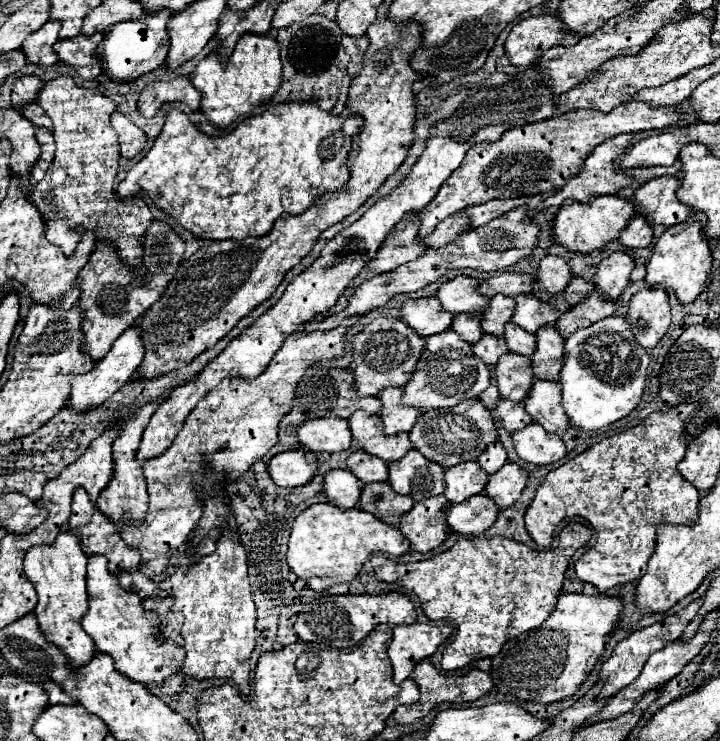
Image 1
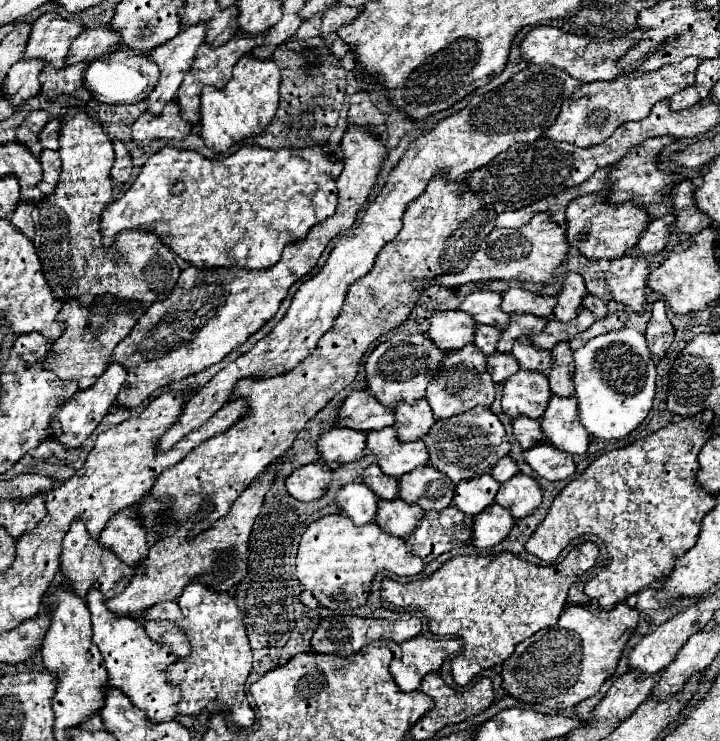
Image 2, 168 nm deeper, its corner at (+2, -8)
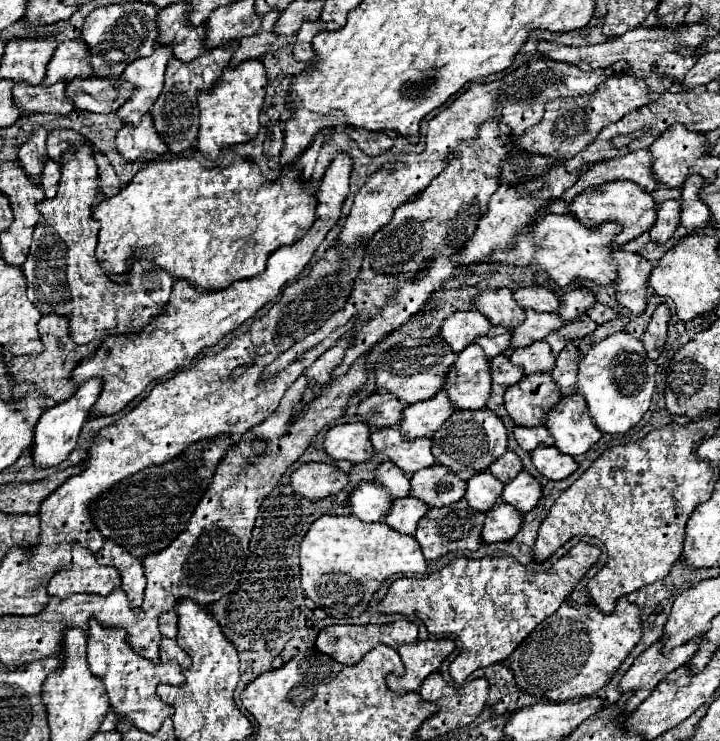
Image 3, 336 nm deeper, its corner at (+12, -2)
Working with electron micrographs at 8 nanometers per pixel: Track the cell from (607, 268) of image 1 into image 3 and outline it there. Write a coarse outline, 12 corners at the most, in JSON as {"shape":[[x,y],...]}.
{"shape":[[614,250],[616,300],[634,316],[646,310],[648,274],[644,256]]}

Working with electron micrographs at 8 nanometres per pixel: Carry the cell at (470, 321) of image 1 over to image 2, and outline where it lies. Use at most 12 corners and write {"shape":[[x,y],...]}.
{"shape":[[480,324],[474,336],[486,356],[496,352],[502,330]]}

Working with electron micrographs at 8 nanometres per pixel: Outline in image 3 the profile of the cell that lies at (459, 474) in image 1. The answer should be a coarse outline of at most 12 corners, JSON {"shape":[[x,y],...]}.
{"shape":[[488,470],[466,480],[464,500],[486,512],[500,500],[502,482]]}

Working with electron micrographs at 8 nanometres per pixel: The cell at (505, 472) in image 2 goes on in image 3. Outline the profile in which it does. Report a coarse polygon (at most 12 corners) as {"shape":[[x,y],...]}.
{"shape":[[512,450],[490,466],[500,482],[512,480],[522,462]]}

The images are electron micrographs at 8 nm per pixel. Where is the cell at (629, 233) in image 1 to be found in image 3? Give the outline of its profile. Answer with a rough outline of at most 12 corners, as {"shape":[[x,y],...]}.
{"shape":[[678,200],[658,206],[656,222],[648,230],[650,242],[664,244],[680,220]]}

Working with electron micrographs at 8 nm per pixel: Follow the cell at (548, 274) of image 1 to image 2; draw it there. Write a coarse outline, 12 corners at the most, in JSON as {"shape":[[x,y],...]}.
{"shape":[[570,272],[558,294],[554,316],[574,320],[588,296],[584,278]]}

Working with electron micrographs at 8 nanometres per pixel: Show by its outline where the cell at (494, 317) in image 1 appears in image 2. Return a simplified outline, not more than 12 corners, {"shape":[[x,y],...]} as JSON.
{"shape":[[512,314],[498,352],[512,352],[514,340],[546,328],[550,318]]}

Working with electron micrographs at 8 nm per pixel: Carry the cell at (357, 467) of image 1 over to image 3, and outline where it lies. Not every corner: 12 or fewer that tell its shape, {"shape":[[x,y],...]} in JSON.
{"shape":[[382,462],[374,478],[394,498],[410,494],[410,476]]}

